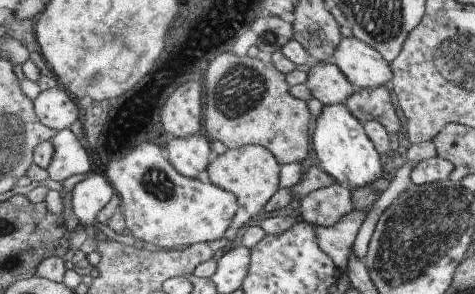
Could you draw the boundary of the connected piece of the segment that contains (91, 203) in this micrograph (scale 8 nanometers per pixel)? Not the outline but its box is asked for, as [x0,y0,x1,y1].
[71,174,113,239]

